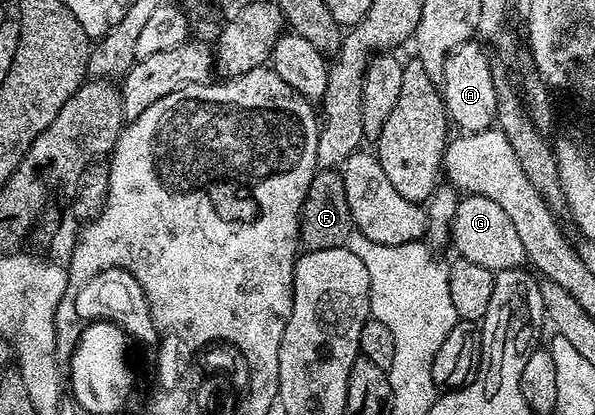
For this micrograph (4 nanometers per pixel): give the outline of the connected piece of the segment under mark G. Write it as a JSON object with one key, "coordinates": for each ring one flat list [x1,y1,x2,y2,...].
{"coordinates":[[465,195,458,200,450,227,450,240,460,258,491,269,494,273,522,268,528,262,525,246,511,217,495,201,482,195]]}

